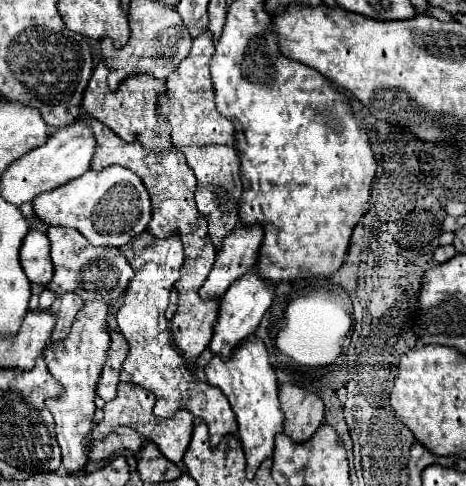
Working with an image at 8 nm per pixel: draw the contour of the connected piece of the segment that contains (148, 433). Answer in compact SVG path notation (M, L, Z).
M120 383L118 385L118 395L116 399L112 399L110 403L104 405L104 419L92 429L92 439L102 439L108 433L114 433L118 427L126 425L132 427L134 431L138 431L146 441L152 441L166 459L170 459L172 463L180 463L186 447L192 439L192 429L194 429L194 417L188 411L178 411L178 417L172 419L158 419L152 415L152 407L154 407L156 397L150 395L146 389L132 385L132 383Z

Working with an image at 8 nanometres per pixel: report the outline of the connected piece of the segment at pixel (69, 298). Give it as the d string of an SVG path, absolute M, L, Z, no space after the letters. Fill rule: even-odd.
M64 293L64 295L56 297L56 301L52 305L52 313L56 317L56 325L54 325L50 343L58 343L58 341L62 341L68 335L70 325L74 321L78 309L82 309L82 305L84 305L84 301L76 293Z

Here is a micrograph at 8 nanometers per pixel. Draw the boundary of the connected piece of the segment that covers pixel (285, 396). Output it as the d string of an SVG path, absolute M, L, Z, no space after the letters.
M280 387L280 405L284 413L284 433L294 443L308 441L324 423L324 403L318 395L292 387Z

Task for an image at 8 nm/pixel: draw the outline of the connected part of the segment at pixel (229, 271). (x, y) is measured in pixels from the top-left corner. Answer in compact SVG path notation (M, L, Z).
M260 225L236 227L234 233L224 239L222 249L216 253L214 269L202 285L202 297L222 297L236 277L242 277L242 273L254 269L262 237L264 231Z

